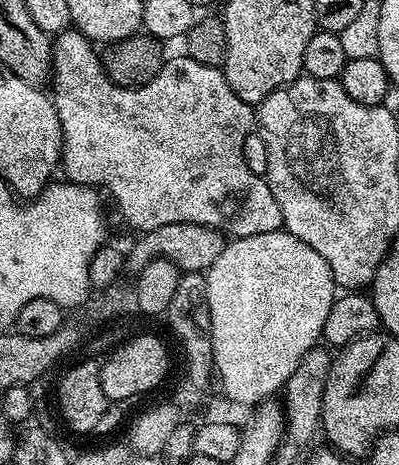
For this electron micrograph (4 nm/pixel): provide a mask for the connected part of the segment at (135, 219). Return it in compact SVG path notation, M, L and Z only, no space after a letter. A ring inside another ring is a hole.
M68 28L63 33L54 35L53 38L50 86L52 90L50 90L50 93L53 95L55 111L59 117L60 128L63 133L61 170L62 173L67 173L64 174L66 181L75 182L78 186L102 188L104 191L107 189L111 193L112 200L115 201L116 208L119 209L120 216L135 229L135 232L161 228L161 224L201 224L218 230L224 236L244 238L261 232L273 232L282 227L283 217L277 200L270 196L251 198L250 192L247 191L251 186L251 166L247 163L246 152L243 151L247 146L247 138L245 135L239 134L238 108L240 109L240 101L237 92L233 92L233 88L229 88L227 78L220 67L201 64L186 56L180 56L180 58L168 57L157 76L154 76L153 80L149 80L144 86L121 87L116 85L107 75L96 43L88 40L80 30ZM155 174L175 174L175 182L155 182Z

